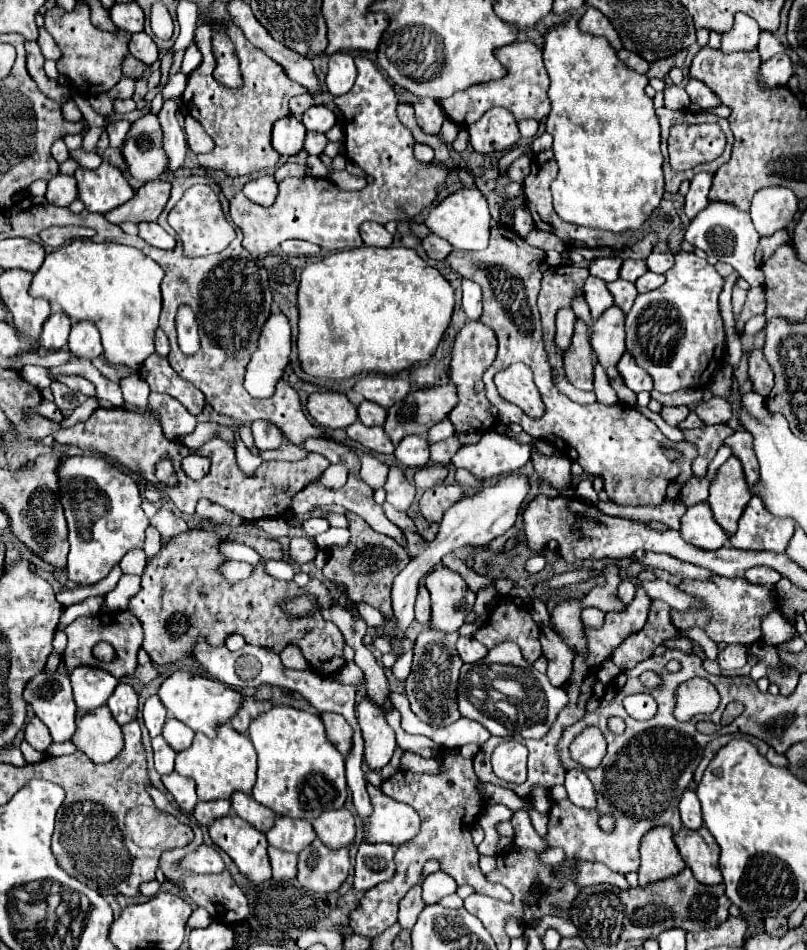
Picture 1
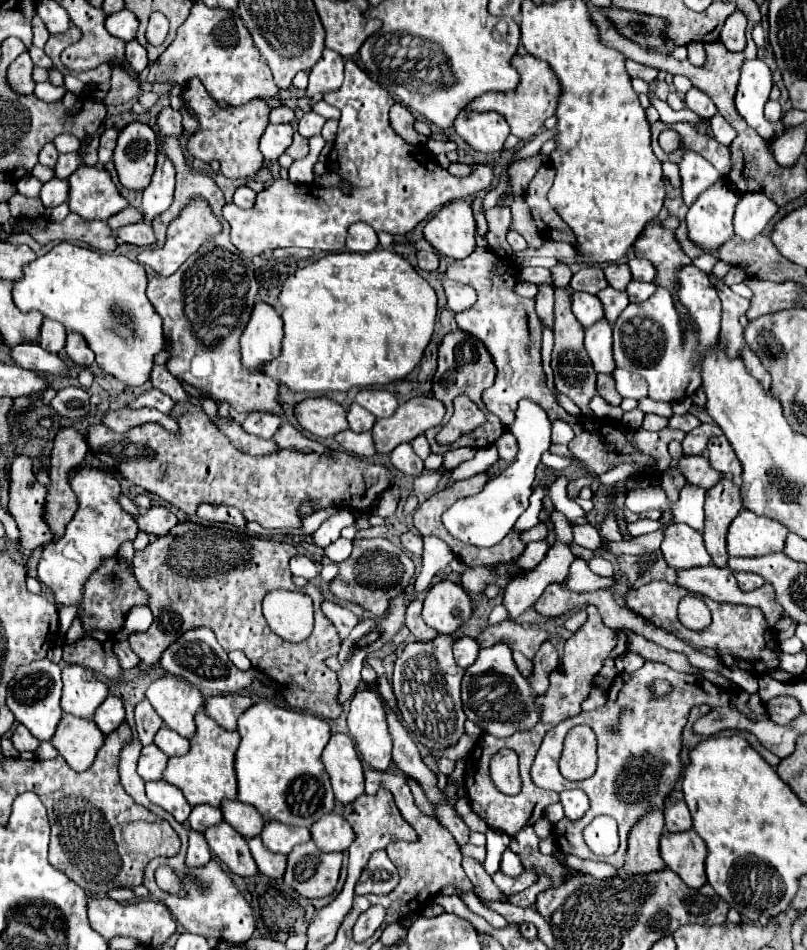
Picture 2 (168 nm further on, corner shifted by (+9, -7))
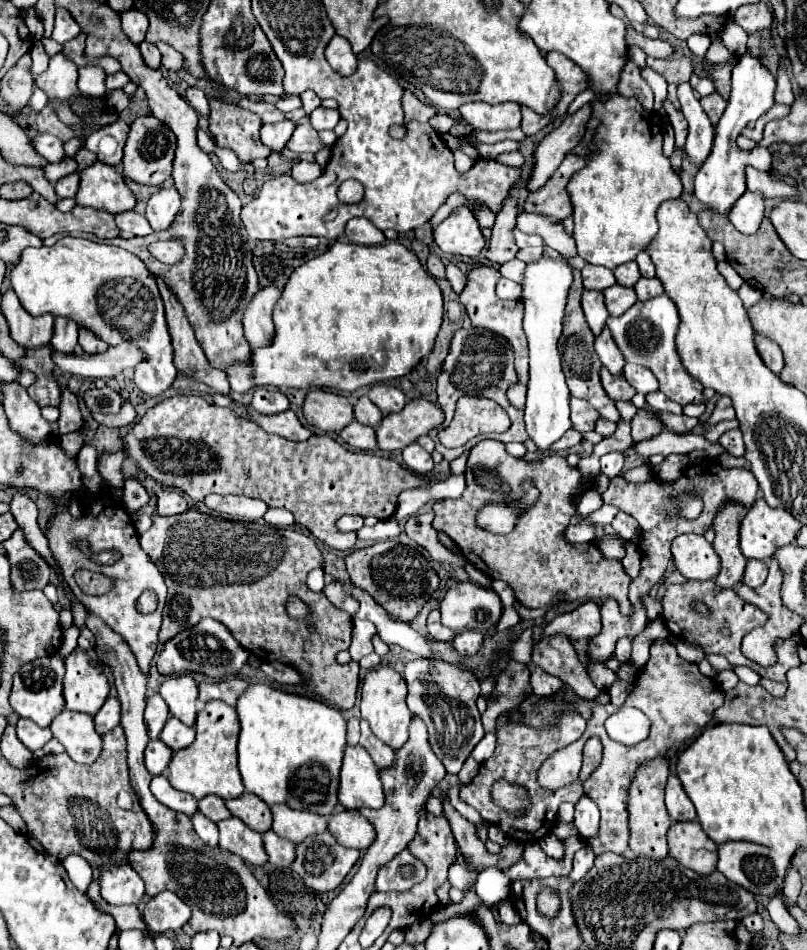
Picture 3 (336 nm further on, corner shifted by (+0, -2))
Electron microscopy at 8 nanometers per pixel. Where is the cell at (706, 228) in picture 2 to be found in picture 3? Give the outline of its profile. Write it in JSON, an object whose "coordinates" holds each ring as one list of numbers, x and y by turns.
{"coordinates":[[745,54,739,64,733,68,731,76,731,96,729,104,715,128,715,142,711,148,711,156,701,164,697,176,695,176,695,198,707,204,709,208,727,214,731,206,737,202,737,198,747,190,745,184,745,168,753,166,757,170,769,170,773,154,765,147,755,147,750,151,741,150,737,146,737,136,745,128,747,122,757,120,773,106,773,92,775,92,775,78,771,72,759,64,759,60,751,54]]}

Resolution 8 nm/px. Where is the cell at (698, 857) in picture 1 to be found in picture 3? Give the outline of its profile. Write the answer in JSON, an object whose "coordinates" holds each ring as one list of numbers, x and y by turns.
{"coordinates":[[675,822,667,834,669,854,683,866,695,870,701,876,711,874,717,868,717,846,707,840,699,822]]}

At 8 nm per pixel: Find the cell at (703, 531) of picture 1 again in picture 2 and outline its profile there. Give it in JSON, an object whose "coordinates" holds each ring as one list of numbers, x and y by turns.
{"coordinates":[[672,523,664,529,664,541,660,545,662,549,662,555,666,559,666,563,674,569,690,569,690,567,704,567,704,565,710,565,712,559,704,547,704,539,702,539,702,533,692,529,690,525,686,523]]}

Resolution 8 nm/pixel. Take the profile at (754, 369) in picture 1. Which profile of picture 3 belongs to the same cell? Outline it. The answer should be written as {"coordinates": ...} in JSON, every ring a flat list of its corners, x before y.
{"coordinates":[[755,336,755,346,757,346,757,350,759,350,759,356,763,358,763,362,765,362,765,366,771,370,771,372,775,372,775,374,779,374,781,370,783,370,783,354,781,354,781,350,777,348,777,344,773,342,773,340,767,340,765,336]]}

